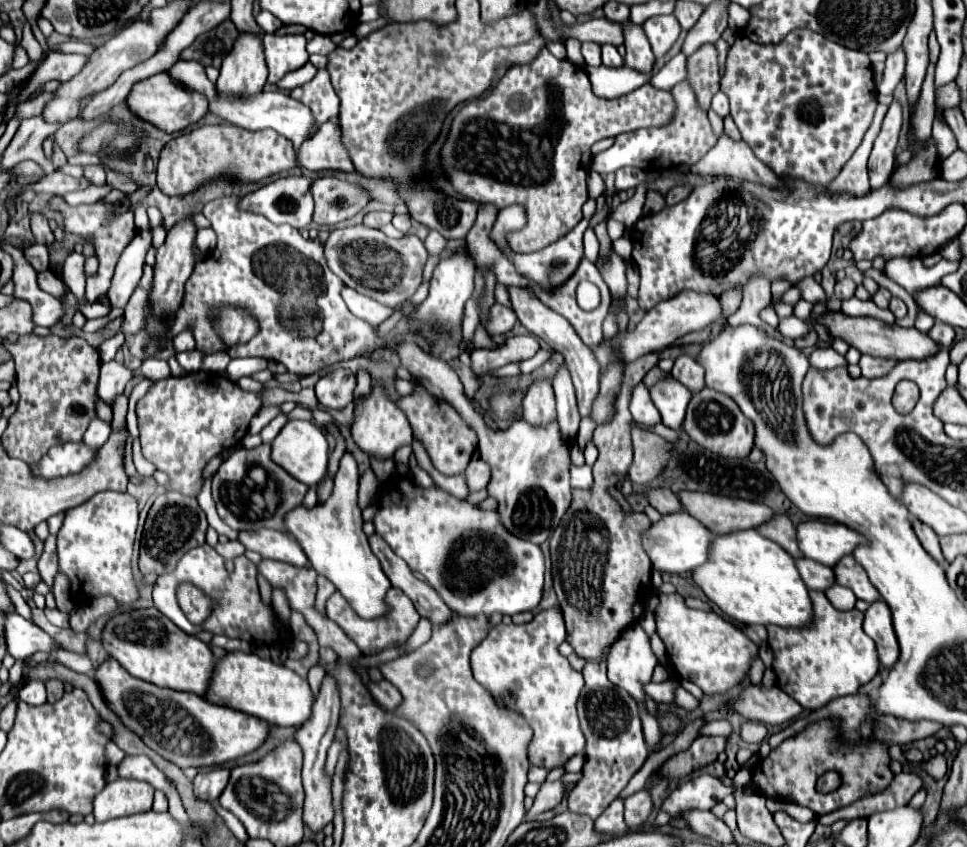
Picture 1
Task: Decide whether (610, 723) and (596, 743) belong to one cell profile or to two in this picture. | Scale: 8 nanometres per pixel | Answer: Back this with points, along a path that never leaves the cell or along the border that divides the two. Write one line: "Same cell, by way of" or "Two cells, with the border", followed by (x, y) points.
Same cell, by way of (594, 740)

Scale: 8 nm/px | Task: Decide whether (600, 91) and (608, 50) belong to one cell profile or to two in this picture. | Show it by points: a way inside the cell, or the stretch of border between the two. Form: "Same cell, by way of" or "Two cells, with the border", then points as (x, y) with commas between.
Two cells, with the border (602, 64), (605, 65), (605, 67), (614, 68), (624, 66)

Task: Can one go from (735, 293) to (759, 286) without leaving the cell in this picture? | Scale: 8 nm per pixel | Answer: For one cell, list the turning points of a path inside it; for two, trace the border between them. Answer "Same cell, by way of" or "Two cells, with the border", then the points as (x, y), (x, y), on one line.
Two cells, with the border (725, 321), (733, 313), (735, 313), (735, 311), (737, 311), (737, 309), (741, 306), (742, 288)

